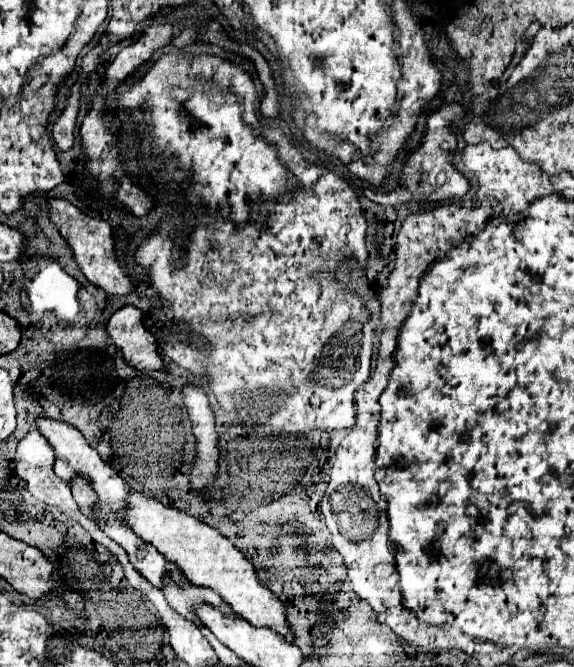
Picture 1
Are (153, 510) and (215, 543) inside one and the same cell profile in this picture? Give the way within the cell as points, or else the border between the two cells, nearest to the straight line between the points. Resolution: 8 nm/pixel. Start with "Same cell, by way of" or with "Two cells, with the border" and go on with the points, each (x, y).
Same cell, by way of (176, 537)

